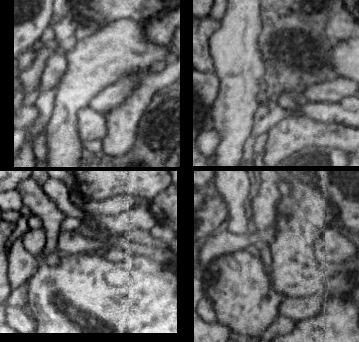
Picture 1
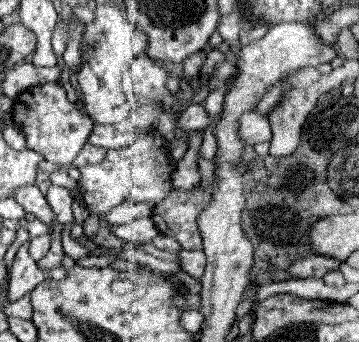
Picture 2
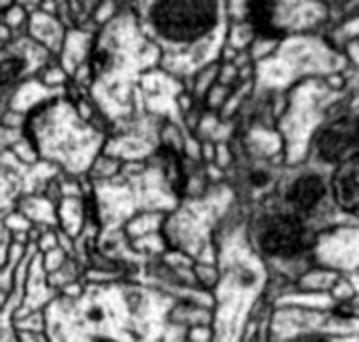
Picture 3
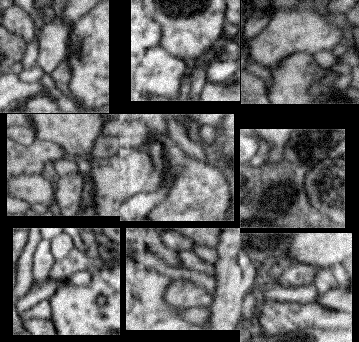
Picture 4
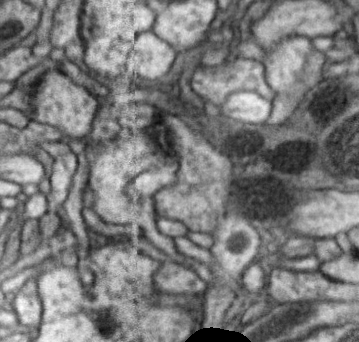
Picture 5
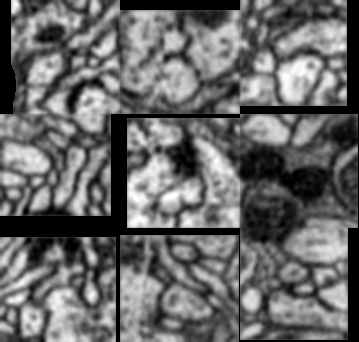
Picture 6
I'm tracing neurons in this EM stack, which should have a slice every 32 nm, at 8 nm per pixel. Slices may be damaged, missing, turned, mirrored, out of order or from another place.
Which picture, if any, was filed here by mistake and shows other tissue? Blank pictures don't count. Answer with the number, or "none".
none

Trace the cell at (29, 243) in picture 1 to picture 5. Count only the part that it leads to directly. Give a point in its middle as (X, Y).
(50, 223)

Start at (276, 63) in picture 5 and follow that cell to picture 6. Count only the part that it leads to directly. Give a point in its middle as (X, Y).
(297, 77)

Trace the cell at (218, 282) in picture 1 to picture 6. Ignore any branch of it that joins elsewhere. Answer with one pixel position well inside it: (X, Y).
(94, 111)

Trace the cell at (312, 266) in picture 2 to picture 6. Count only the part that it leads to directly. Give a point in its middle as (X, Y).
(292, 273)

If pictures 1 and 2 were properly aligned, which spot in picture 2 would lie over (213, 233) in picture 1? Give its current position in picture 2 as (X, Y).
(20, 63)

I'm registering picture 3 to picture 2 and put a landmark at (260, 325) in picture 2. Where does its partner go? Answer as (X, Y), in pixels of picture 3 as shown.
(272, 338)

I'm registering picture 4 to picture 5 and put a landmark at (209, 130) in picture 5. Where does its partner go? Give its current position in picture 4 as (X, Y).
(203, 149)

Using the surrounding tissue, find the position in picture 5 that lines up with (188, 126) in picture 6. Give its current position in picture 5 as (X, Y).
(158, 106)

